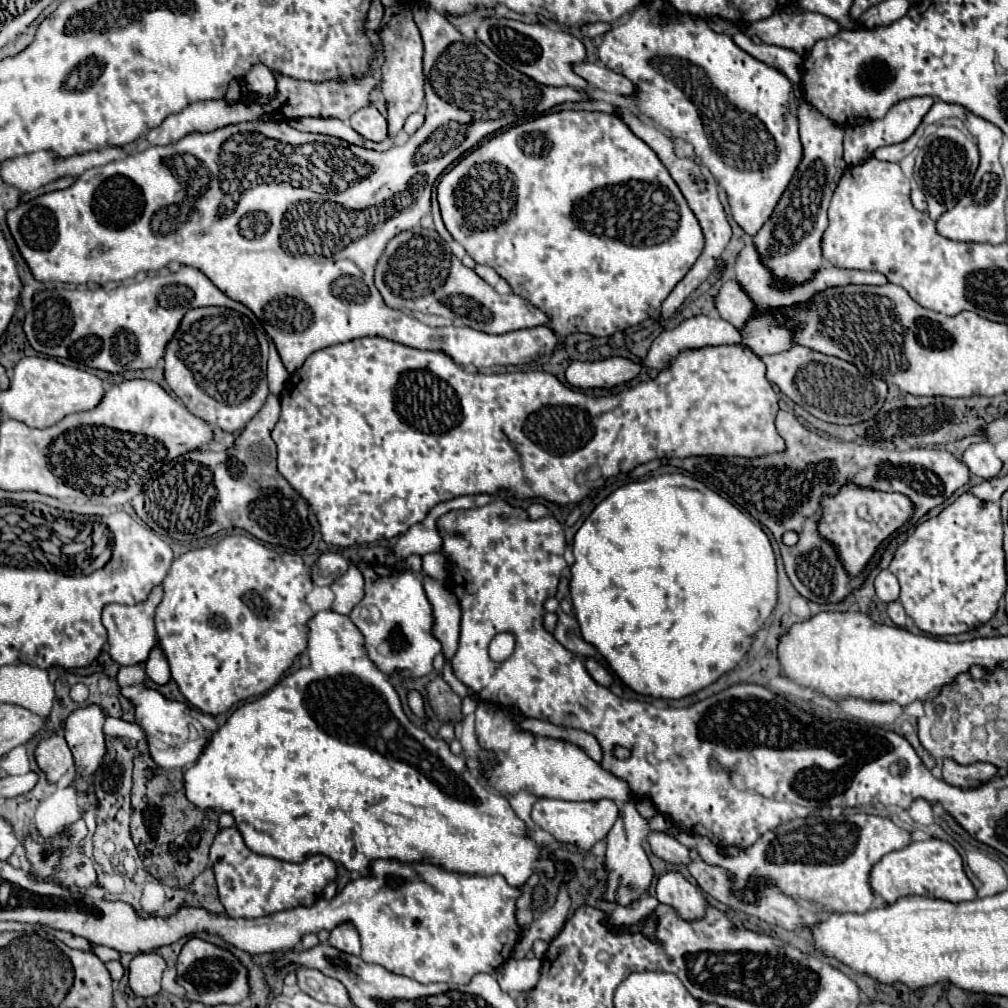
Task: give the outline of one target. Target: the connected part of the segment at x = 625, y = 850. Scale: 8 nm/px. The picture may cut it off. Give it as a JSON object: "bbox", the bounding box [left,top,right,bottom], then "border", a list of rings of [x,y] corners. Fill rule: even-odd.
{"bbox":[606,801,672,905],"border":[[[626,801],[620,805],[618,821],[614,823],[614,827],[608,833],[608,849],[606,849],[606,867],[608,867],[606,899],[608,901],[616,901],[620,905],[626,905],[632,899],[636,899],[648,891],[654,871],[652,871],[650,861],[642,849],[642,841],[646,839],[646,835],[650,831],[666,831],[670,827],[672,827],[672,821],[660,813],[656,817],[652,817],[652,821],[644,821],[632,801]]]}

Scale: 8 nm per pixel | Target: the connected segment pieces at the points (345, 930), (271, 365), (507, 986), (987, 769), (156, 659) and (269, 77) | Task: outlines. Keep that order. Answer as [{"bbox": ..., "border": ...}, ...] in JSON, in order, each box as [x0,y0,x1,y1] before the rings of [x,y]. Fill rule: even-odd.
[{"bbox":[328,921,360,955],"border":[[[344,921],[330,931],[328,943],[332,947],[344,951],[344,953],[360,955],[360,937],[358,937],[358,931],[354,929],[354,925],[350,921]]]},{"bbox":[267,341,288,395],"border":[[[269,341],[269,359],[267,363],[267,382],[270,393],[272,395],[280,395],[286,381],[288,381],[288,371],[276,351],[276,346],[273,341]]]},{"bbox":[496,959,540,993],"border":[[[508,959],[500,969],[496,969],[496,979],[506,993],[528,991],[536,985],[540,975],[540,959]]]},{"bbox":[942,759,998,789],"border":[[[952,759],[942,761],[942,779],[960,789],[980,787],[982,783],[994,779],[998,769],[990,763],[974,763],[974,765],[958,765]]]},{"bbox":[145,645,171,685],"border":[[[159,645],[154,647],[150,652],[150,657],[145,663],[145,672],[158,685],[168,685],[170,683],[171,674],[169,664]]]},{"bbox":[246,63,276,103],"border":[[[256,63],[248,75],[246,75],[246,85],[248,91],[252,91],[254,95],[258,95],[258,99],[264,103],[268,101],[268,97],[276,91],[276,81],[274,75],[270,73],[270,69],[264,63]]]}]

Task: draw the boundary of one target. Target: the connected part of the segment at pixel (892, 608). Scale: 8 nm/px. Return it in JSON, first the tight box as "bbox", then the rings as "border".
{"bbox":[888,601,908,627],"border":[[[900,601],[888,603],[888,615],[890,615],[890,619],[894,621],[894,625],[898,625],[898,627],[904,627],[904,625],[906,625],[908,615],[906,615],[906,611],[904,611],[904,607],[902,607]]]}

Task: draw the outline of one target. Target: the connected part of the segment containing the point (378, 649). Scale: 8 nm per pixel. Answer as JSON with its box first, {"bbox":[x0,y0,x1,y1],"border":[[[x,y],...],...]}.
{"bbox":[350,565,442,677],"border":[[[358,565],[366,579],[366,595],[350,613],[352,623],[364,635],[364,647],[370,661],[386,675],[402,669],[404,677],[422,677],[432,673],[432,661],[442,651],[442,643],[434,637],[434,613],[422,587],[422,573],[398,571],[384,565]]]}

